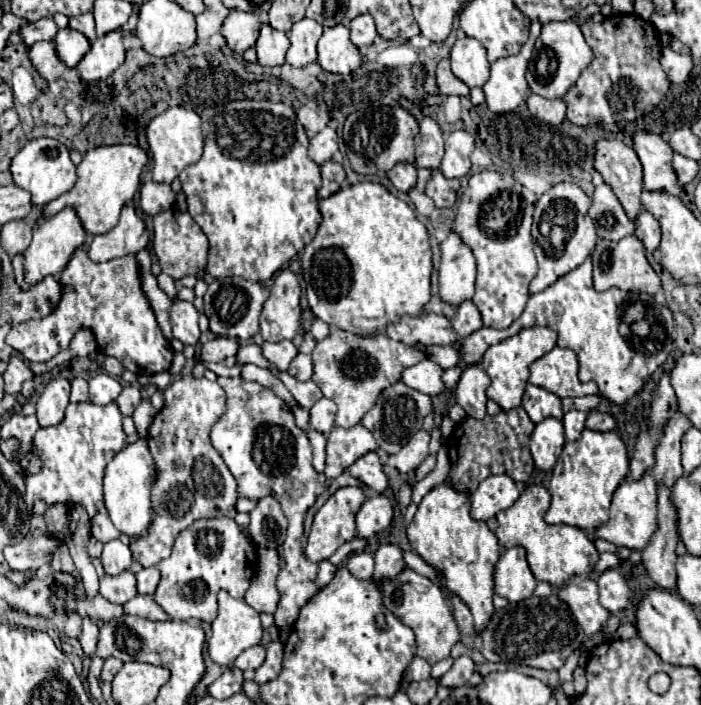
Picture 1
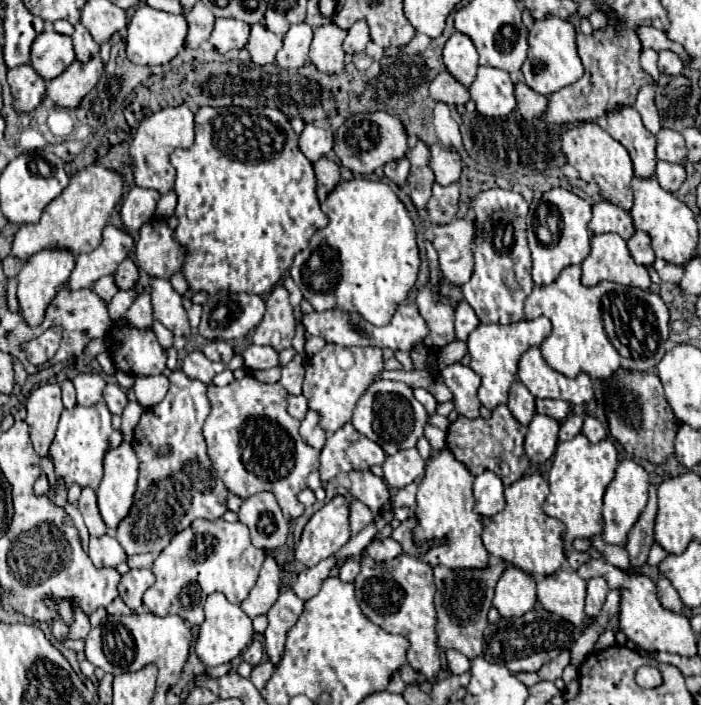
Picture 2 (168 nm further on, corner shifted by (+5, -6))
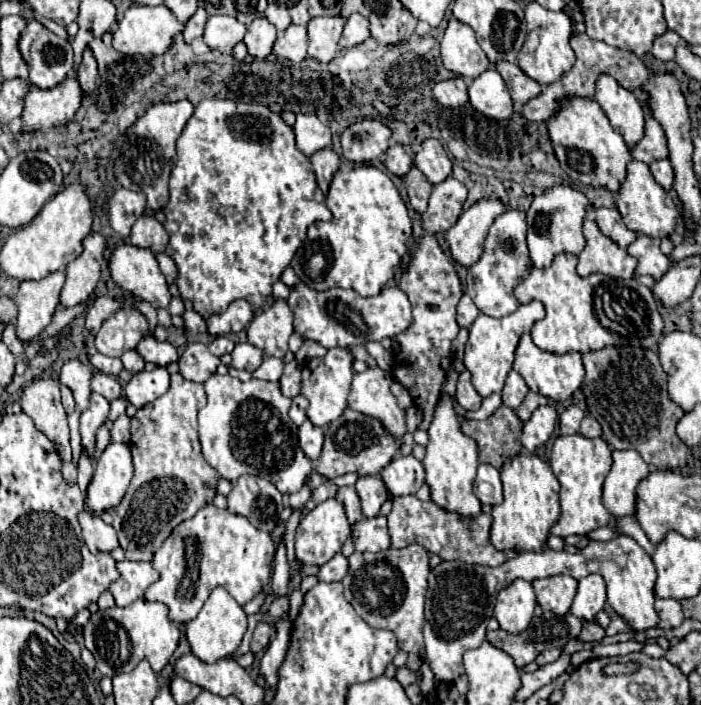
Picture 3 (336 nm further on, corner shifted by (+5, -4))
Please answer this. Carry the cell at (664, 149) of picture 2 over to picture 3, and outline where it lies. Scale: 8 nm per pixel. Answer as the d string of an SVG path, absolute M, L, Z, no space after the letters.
M649 114L645 116L645 136L639 142L639 146L635 146L631 150L631 156L635 160L645 162L645 164L651 164L655 160L661 160L661 158L669 156L665 132L663 132L661 124L653 116L649 116Z

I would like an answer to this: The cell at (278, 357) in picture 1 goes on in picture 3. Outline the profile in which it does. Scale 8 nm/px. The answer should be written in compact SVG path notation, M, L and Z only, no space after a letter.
M245 342L245 344L235 346L235 350L231 352L231 358L233 358L233 362L231 362L233 368L243 368L243 370L253 372L263 362L263 350Z

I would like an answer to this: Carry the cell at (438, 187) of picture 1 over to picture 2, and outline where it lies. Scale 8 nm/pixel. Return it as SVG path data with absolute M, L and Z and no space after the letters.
M433 184L433 196L427 204L427 214L431 224L449 224L457 214L459 204L459 184L439 186Z

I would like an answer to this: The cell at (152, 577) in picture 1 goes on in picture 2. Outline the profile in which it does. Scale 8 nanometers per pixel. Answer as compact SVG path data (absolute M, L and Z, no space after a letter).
M129 570L127 574L121 576L119 582L119 598L131 608L139 610L143 606L141 596L147 588L155 584L155 574L151 570Z

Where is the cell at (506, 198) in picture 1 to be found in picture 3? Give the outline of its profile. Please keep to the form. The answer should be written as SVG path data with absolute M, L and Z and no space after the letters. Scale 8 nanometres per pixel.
M507 208L499 214L485 238L485 252L477 264L473 264L467 272L467 294L475 302L475 306L487 316L507 316L519 308L515 298L515 286L529 274L531 258L525 242L525 212Z

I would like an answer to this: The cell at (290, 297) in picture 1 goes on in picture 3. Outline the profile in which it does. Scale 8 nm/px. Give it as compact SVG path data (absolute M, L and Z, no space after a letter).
M277 298L267 310L253 318L247 328L247 340L261 348L265 356L283 358L289 336L293 334L293 310L287 300Z

